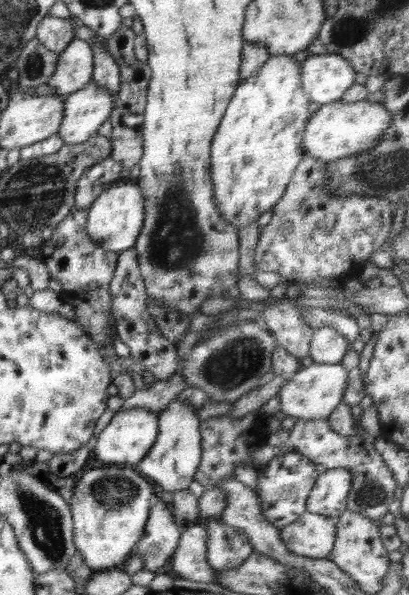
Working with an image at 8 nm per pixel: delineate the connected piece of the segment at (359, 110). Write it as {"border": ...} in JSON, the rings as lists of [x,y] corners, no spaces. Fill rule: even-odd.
{"border":[[[330,102],[320,108],[307,120],[303,130],[303,148],[305,154],[319,158],[326,163],[339,158],[353,157],[361,152],[373,150],[381,140],[385,130],[391,126],[393,115],[383,107],[383,103],[369,102]]]}

